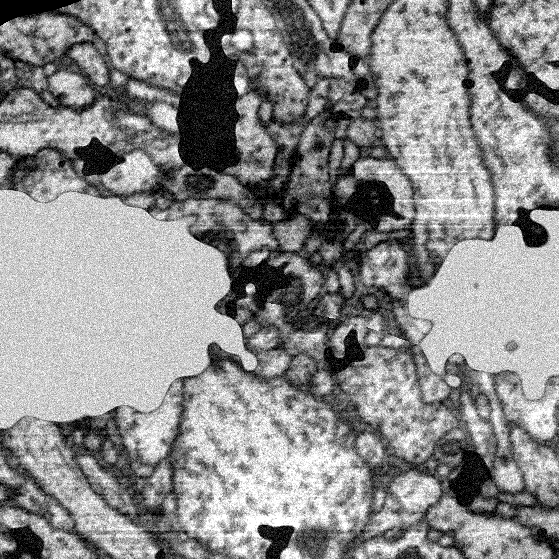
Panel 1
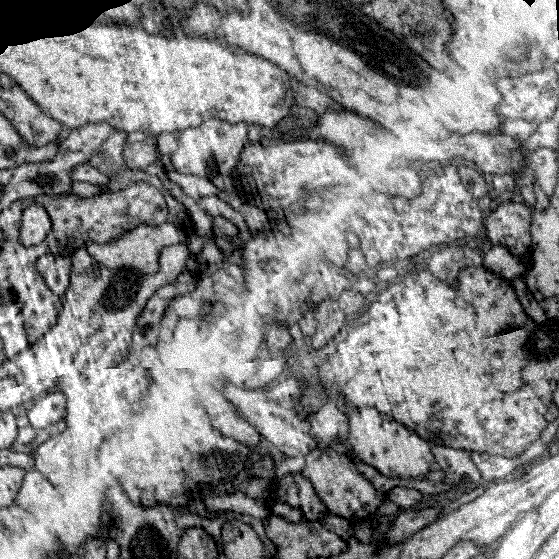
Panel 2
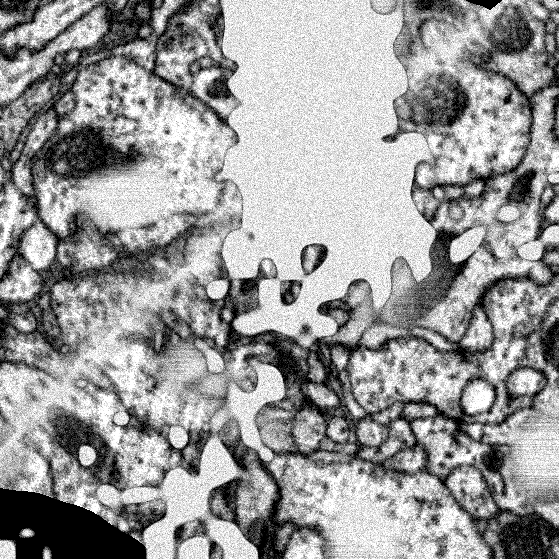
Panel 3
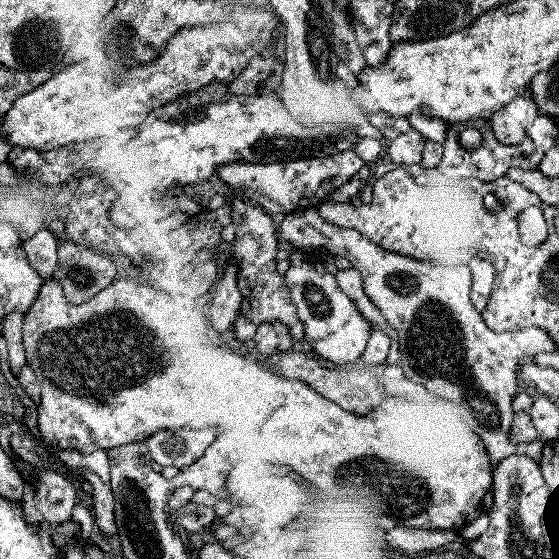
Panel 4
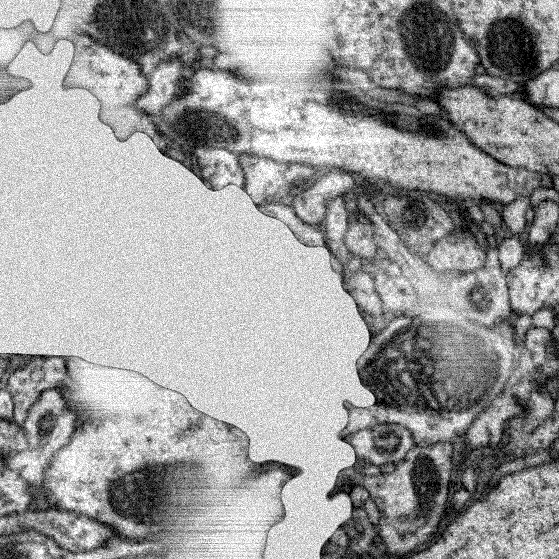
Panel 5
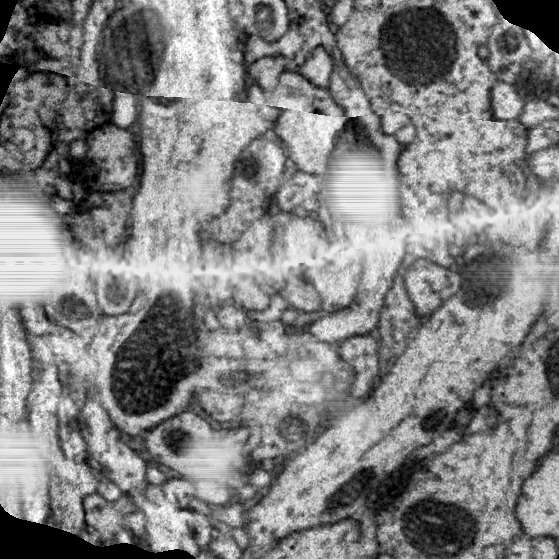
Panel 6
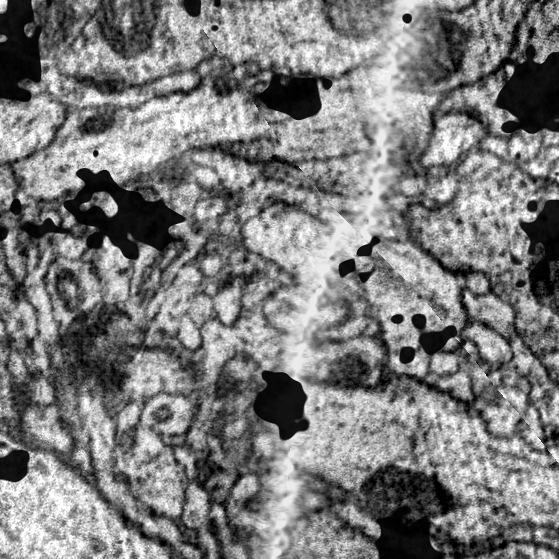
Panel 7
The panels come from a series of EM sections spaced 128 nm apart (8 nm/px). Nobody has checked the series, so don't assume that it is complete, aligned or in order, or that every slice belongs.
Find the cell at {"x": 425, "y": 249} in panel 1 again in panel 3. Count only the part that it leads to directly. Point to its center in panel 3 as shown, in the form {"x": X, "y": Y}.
{"x": 411, "y": 522}

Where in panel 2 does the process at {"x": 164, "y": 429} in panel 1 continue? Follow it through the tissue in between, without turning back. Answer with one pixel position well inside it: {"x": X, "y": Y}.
{"x": 377, "y": 440}

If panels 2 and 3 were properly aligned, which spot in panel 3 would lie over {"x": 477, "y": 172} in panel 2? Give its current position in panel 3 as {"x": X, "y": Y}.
{"x": 43, "y": 341}

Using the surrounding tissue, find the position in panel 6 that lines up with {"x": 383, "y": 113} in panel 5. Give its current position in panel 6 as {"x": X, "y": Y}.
{"x": 396, "y": 457}

